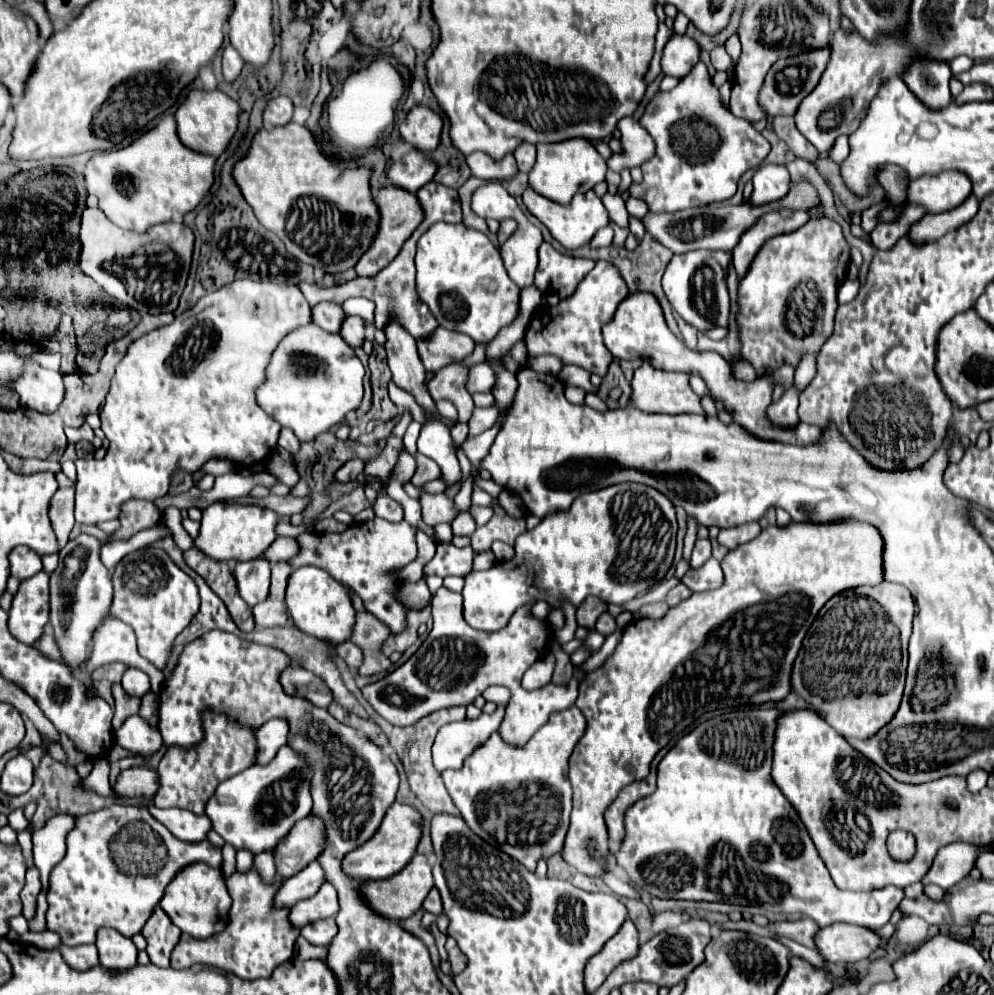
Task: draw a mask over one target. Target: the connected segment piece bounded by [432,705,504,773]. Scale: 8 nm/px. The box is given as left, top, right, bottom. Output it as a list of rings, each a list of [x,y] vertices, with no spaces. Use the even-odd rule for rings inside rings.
[[[500,705],[492,715],[482,713],[474,721],[462,719],[444,725],[432,745],[432,761],[438,773],[446,769],[462,769],[464,759],[498,729],[502,717],[504,705]]]

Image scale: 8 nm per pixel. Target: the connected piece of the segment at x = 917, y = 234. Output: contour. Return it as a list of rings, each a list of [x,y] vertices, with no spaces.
[[[970,195],[960,207],[946,211],[946,213],[938,213],[938,215],[924,215],[920,221],[916,221],[914,225],[910,225],[906,237],[910,237],[910,241],[924,245],[930,241],[938,241],[942,235],[946,235],[950,229],[960,227],[962,223],[970,221],[970,217],[974,217],[974,213],[978,213],[978,199],[974,195]]]

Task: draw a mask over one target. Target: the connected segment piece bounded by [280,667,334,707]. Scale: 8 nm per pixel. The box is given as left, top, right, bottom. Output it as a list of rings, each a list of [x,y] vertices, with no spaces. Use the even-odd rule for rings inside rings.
[[[300,667],[286,669],[286,673],[280,675],[280,681],[288,693],[300,693],[318,707],[328,707],[334,701],[324,681],[318,679],[314,673],[308,673],[306,669],[300,669]]]

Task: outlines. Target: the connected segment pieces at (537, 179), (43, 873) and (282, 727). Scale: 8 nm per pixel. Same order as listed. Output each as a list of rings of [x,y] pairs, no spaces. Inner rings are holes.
[[[574,137],[558,143],[538,143],[536,149],[538,157],[536,165],[530,171],[530,187],[560,205],[568,205],[574,193],[584,193],[592,189],[596,183],[604,181],[606,161],[600,157],[590,139]]]
[[[54,815],[46,821],[42,829],[32,831],[34,843],[34,865],[40,871],[42,890],[49,886],[50,867],[54,867],[64,857],[64,841],[66,835],[74,829],[78,817],[70,815]]]
[[[272,719],[254,731],[256,737],[256,765],[266,765],[274,759],[276,751],[286,745],[286,721]]]

